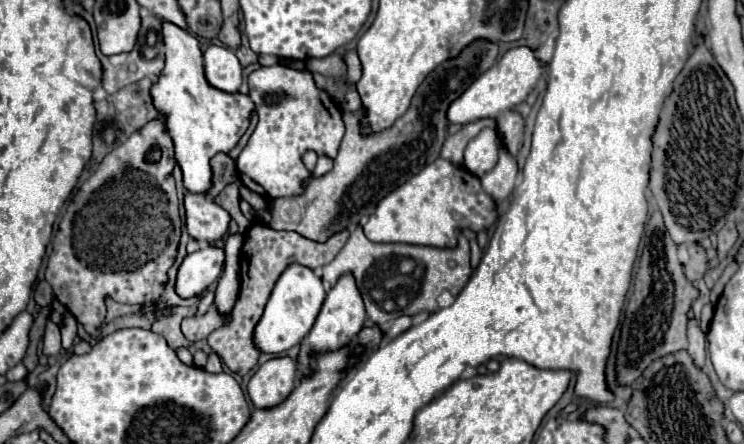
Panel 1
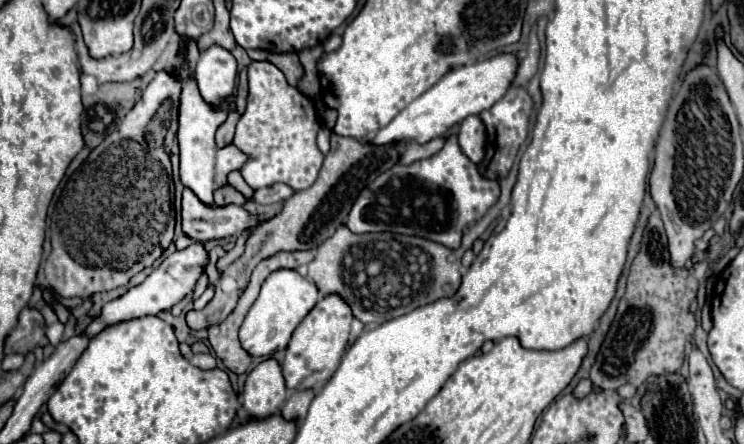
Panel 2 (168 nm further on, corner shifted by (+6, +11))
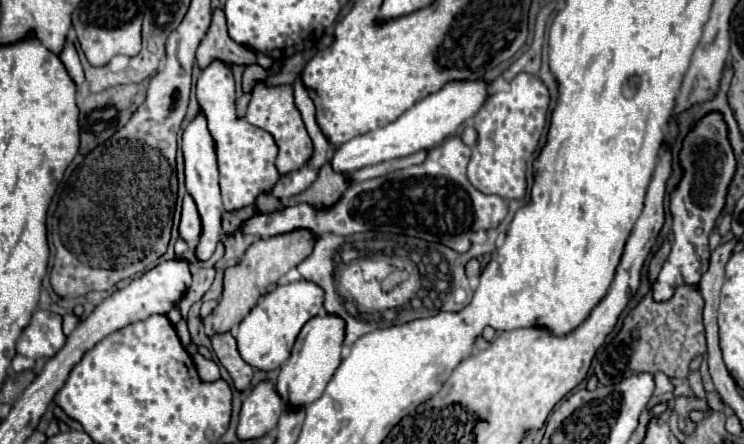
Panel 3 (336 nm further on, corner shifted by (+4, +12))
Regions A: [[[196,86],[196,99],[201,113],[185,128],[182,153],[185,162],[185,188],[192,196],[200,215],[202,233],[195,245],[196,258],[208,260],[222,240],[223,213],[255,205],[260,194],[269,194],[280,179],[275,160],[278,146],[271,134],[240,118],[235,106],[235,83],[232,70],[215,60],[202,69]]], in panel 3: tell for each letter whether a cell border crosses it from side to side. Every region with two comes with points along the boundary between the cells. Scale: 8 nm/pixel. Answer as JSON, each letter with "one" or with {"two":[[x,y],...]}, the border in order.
{"A":{"two":[[200,113],[205,118],[206,127],[214,142],[218,187],[225,211]]}}

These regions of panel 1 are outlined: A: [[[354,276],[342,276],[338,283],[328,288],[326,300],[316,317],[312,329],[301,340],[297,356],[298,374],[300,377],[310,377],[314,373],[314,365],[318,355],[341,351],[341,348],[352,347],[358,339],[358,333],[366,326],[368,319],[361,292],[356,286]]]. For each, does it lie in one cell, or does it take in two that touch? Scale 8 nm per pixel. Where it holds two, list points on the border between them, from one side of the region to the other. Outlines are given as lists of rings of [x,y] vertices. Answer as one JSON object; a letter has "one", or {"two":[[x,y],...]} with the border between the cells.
{"A":"one"}

